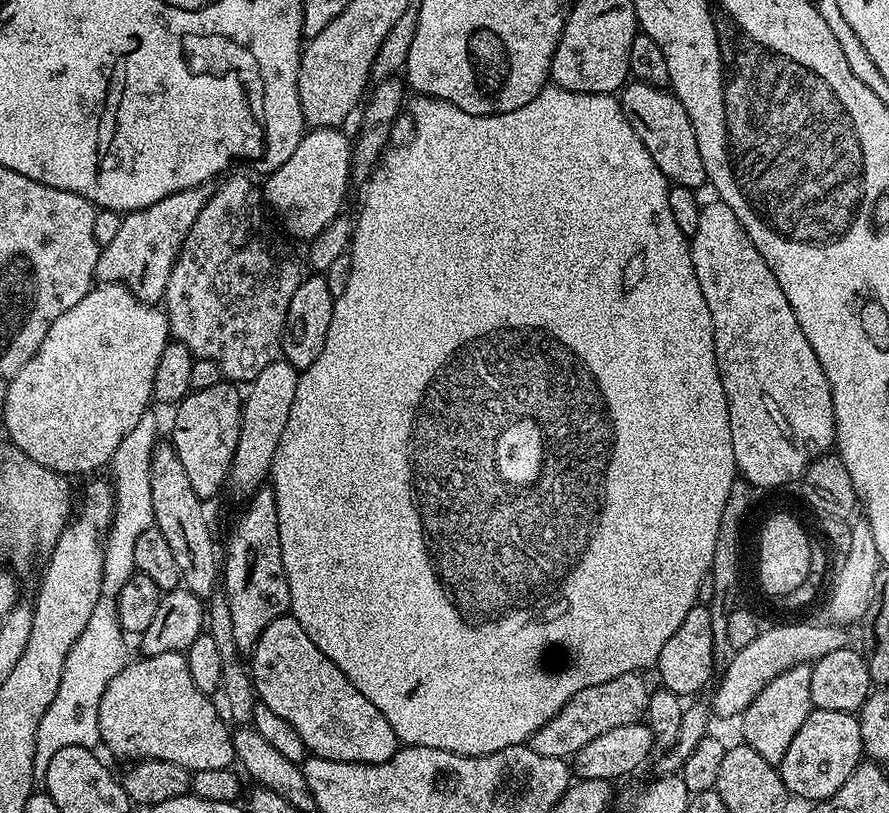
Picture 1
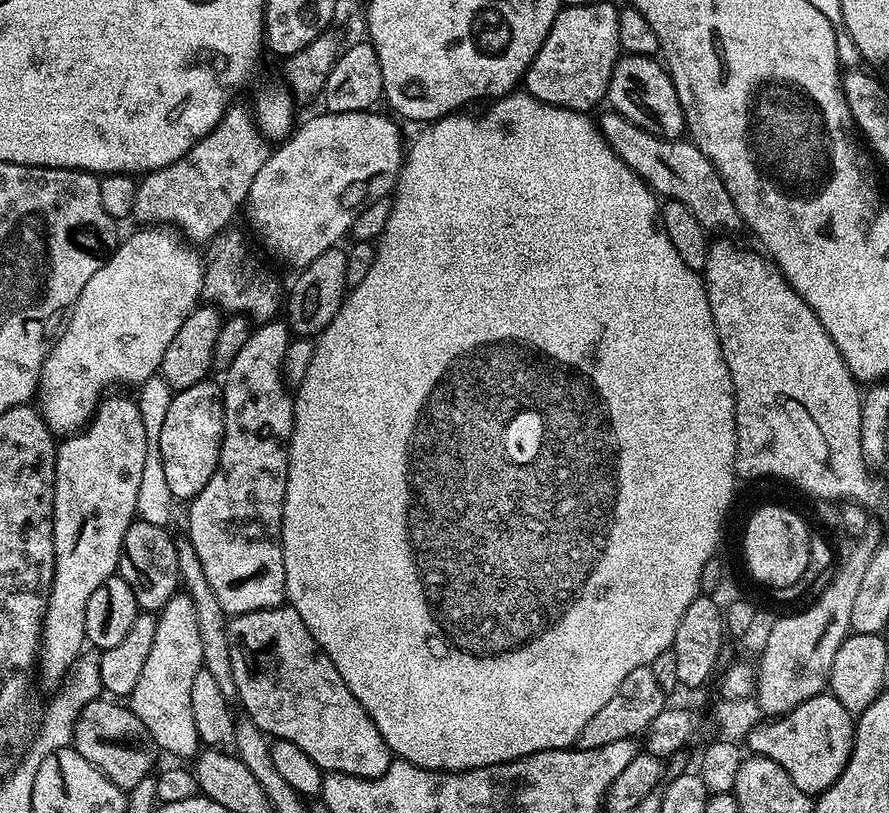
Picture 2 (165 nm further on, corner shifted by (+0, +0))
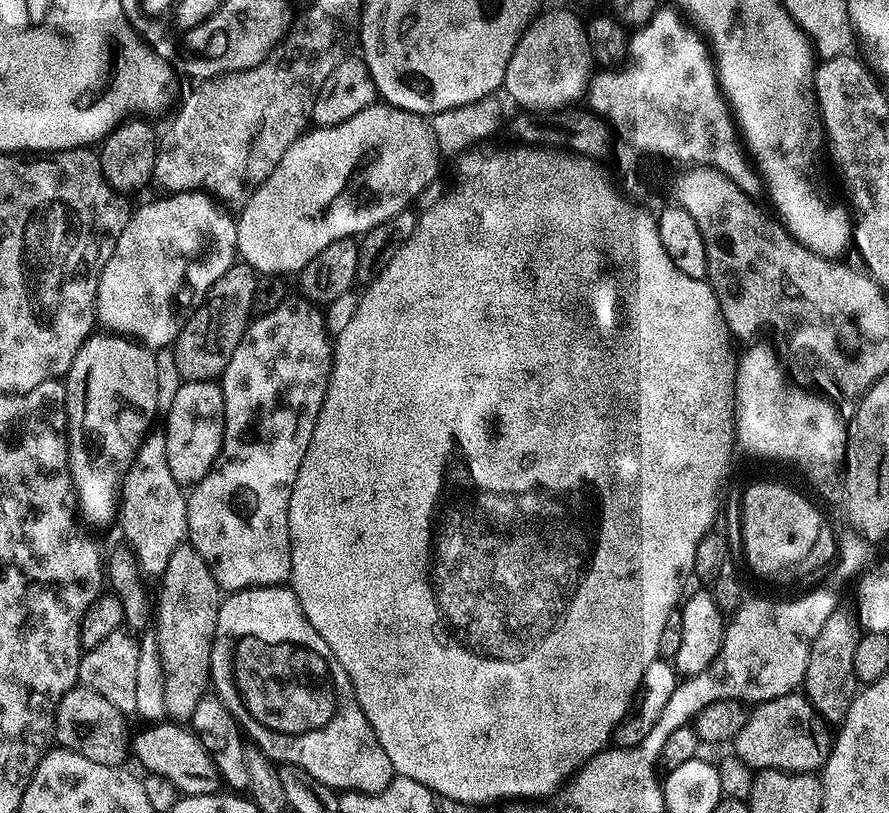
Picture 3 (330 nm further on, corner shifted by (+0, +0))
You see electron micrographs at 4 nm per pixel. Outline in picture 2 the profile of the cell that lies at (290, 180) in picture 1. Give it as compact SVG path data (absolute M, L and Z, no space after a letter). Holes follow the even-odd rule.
M380 110L325 111L323 115L310 117L301 128L299 125L277 147L281 148L269 155L266 166L254 174L246 201L248 220L253 230L260 235L261 242L278 259L293 264L296 270L314 262L318 254L326 254L326 250L337 247L341 243L340 239L351 233L358 214L362 214L366 206L393 195L406 156L405 149L400 149L400 128L391 115L383 116Z

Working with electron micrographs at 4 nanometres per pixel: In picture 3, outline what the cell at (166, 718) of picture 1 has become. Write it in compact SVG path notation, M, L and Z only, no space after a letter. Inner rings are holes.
M187 542L178 545L174 554L170 554L170 562L166 562L166 570L159 576L158 584L160 600L158 596L154 604L154 635L164 671L164 711L169 721L188 722L194 714L194 706L198 706L198 702L210 688L212 643L216 633L222 589L202 554L198 554L198 550L194 550Z

